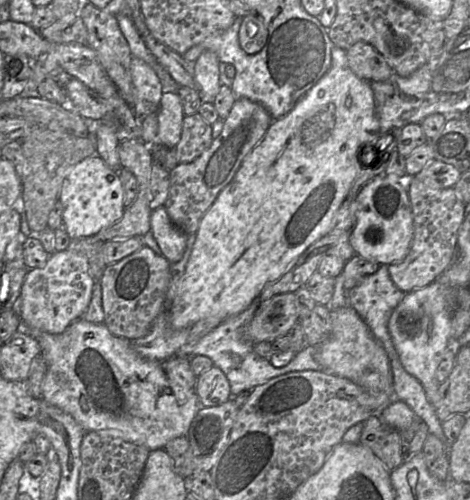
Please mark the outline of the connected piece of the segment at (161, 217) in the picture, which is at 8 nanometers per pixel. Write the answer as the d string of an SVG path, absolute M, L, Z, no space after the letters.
M164 206L151 211L150 227L162 255L171 264L179 262L186 249L187 234L174 225Z

